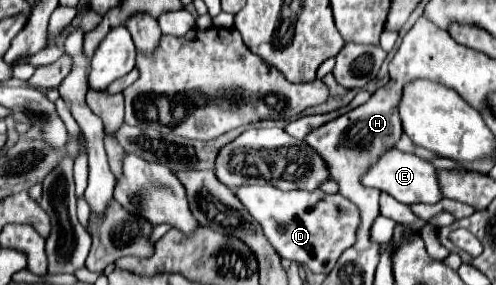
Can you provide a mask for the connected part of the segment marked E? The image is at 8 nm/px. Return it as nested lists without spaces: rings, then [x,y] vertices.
[[[395,147],[387,149],[361,177],[361,183],[365,187],[379,189],[381,193],[391,195],[403,205],[413,205],[413,203],[439,203],[441,201],[441,191],[435,175],[435,167],[427,163],[425,159],[413,155],[413,153],[403,153]]]

